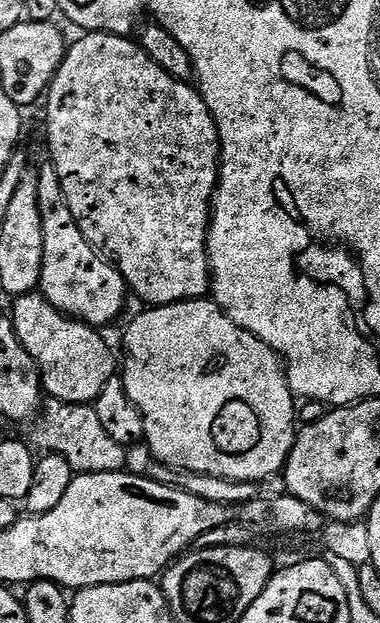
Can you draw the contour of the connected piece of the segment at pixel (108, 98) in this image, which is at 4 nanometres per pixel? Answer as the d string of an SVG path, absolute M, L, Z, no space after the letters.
M90 32L81 35L81 40L76 45L69 47L64 53L64 61L60 63L59 70L56 71L52 78L52 85L48 87L46 93L46 101L48 100L48 152L50 162L56 168L58 174L58 182L62 186L62 194L66 194L66 202L70 206L70 214L74 214L74 222L78 226L78 230L82 230L82 234L86 238L86 242L90 242L90 246L96 249L101 256L109 259L115 264L117 270L122 274L125 284L128 285L131 295L137 296L140 300L145 300L145 305L159 306L161 304L180 304L183 300L198 300L207 297L210 292L210 269L208 267L208 226L212 209L214 207L214 197L218 191L218 181L220 178L220 135L216 129L214 118L210 114L210 110L206 106L206 102L200 97L199 91L191 83L183 80L175 80L170 78L170 74L166 74L166 70L162 70L162 66L158 66L154 62L150 62L148 55L140 49L139 43L135 39L126 36L111 36L109 32Z

